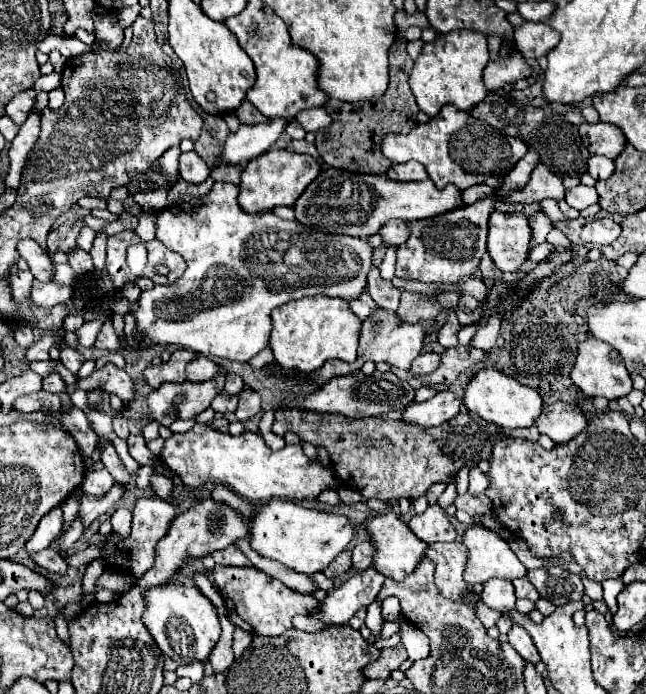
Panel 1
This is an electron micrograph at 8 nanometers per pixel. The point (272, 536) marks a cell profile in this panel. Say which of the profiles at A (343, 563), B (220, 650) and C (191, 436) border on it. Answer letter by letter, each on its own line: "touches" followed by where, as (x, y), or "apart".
A: touches (333, 560)
B: apart
C: touches (280, 498)

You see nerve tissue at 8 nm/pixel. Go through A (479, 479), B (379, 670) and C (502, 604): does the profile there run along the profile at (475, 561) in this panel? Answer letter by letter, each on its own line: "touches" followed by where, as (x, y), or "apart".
A: apart
B: apart
C: touches (498, 577)

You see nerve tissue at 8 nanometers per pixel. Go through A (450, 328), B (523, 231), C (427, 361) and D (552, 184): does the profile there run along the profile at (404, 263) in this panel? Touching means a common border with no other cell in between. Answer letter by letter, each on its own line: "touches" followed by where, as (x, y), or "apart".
A: apart
B: touches (487, 232)
C: apart
D: touches (522, 187)

